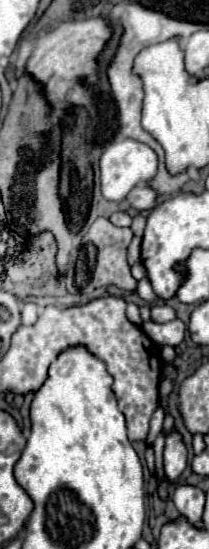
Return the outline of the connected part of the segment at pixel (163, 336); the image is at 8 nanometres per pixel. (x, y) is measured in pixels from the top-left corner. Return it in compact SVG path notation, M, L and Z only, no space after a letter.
M172 320L166 324L158 324L158 322L144 322L142 330L160 346L178 346L184 340L184 322L182 320Z

